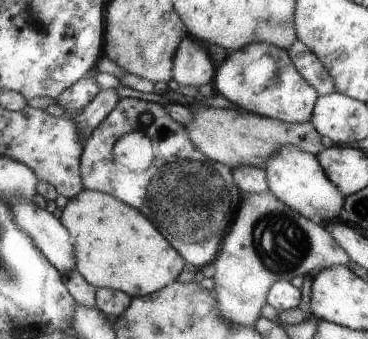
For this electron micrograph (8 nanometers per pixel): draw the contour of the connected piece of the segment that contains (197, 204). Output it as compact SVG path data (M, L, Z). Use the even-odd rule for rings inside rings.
M123 97L117 106L109 113L105 122L101 123L94 133L87 138L82 156L82 173L85 189L103 191L115 196L125 204L138 208L149 217L155 226L161 230L163 236L171 241L189 264L201 268L205 264L213 263L222 251L223 241L230 234L235 218L238 218L244 193L235 182L233 169L226 164L213 160L197 148L190 137L185 125L171 116L170 110L162 99L146 97ZM131 131L145 131L154 140L157 147L153 164L144 171L132 171L114 159L114 146L117 141Z

